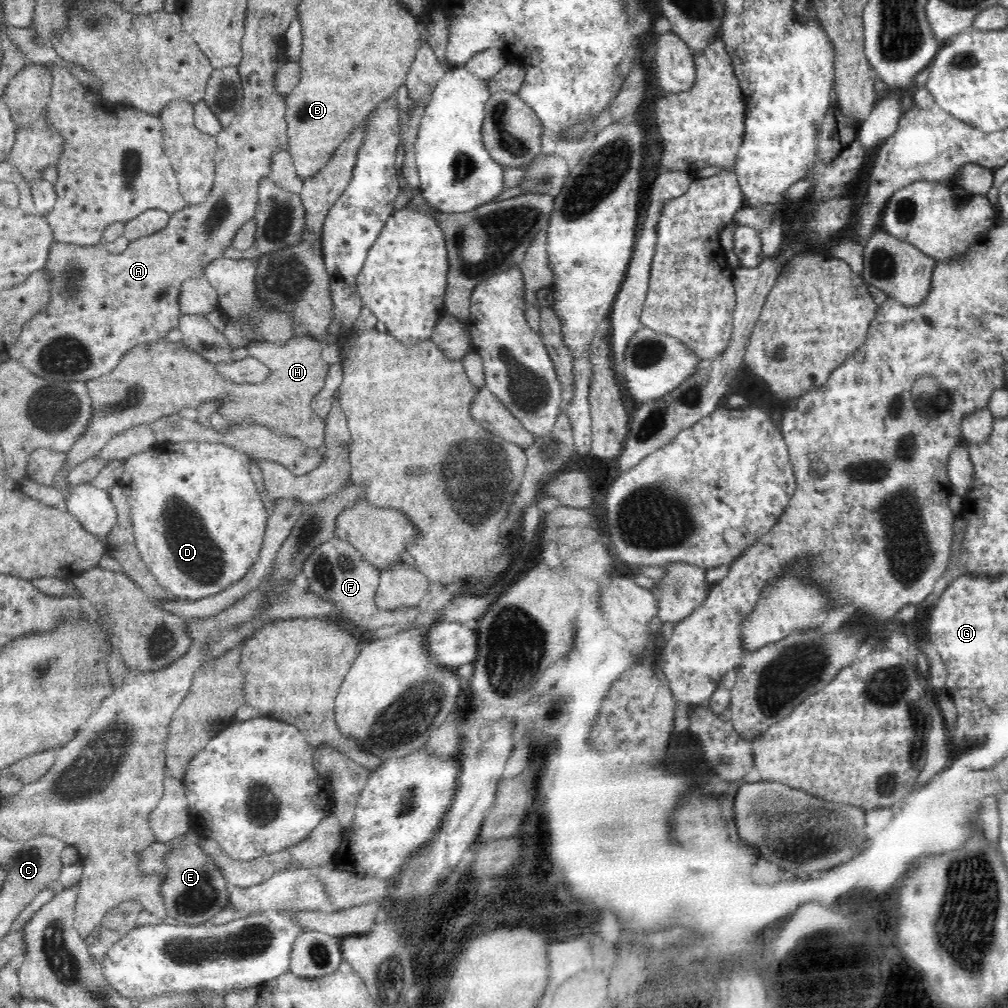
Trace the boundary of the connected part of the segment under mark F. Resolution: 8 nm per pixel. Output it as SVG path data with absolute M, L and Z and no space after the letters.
M336 536L319 544L311 553L310 558L304 562L303 575L309 588L326 601L338 605L338 612L342 618L350 620L361 630L378 630L386 627L386 620L378 618L380 609L374 602L380 584L379 571L364 559L348 541Z

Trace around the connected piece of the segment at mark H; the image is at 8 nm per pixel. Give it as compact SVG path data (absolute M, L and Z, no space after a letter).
M310 335L290 338L284 346L257 340L250 342L247 346L249 356L260 360L270 369L268 378L260 384L236 384L226 380L214 370L214 363L200 354L195 356L187 352L183 342L170 342L162 338L130 348L112 372L86 382L92 397L92 418L86 432L76 438L76 443L67 452L67 461L56 473L53 487L66 490L68 470L88 457L98 455L113 436L141 424L148 425L182 408L197 409L208 401L218 401L218 413L233 423L250 421L266 425L321 451L325 424L324 419L316 416L312 410L311 400L322 390L330 368L328 362L322 360L323 347L316 337Z

